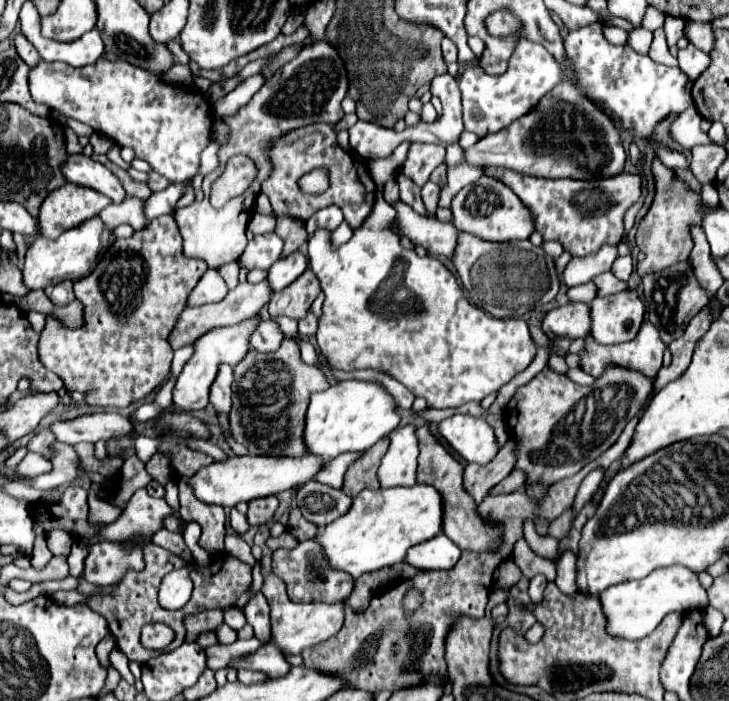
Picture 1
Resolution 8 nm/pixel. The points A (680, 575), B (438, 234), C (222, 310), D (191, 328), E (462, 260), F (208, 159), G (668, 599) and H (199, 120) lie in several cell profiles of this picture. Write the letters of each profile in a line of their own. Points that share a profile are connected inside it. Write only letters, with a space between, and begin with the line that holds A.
A G
B
C D
E
F
H

